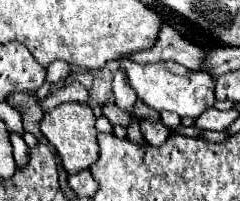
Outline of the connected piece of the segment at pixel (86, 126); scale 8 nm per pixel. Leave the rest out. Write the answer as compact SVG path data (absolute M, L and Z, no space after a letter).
M81 102L59 104L51 112L45 112L39 128L41 128L43 136L57 148L57 152L63 160L63 166L69 174L77 174L77 172L89 168L99 158L95 116L93 116L93 110L87 104L81 104Z

